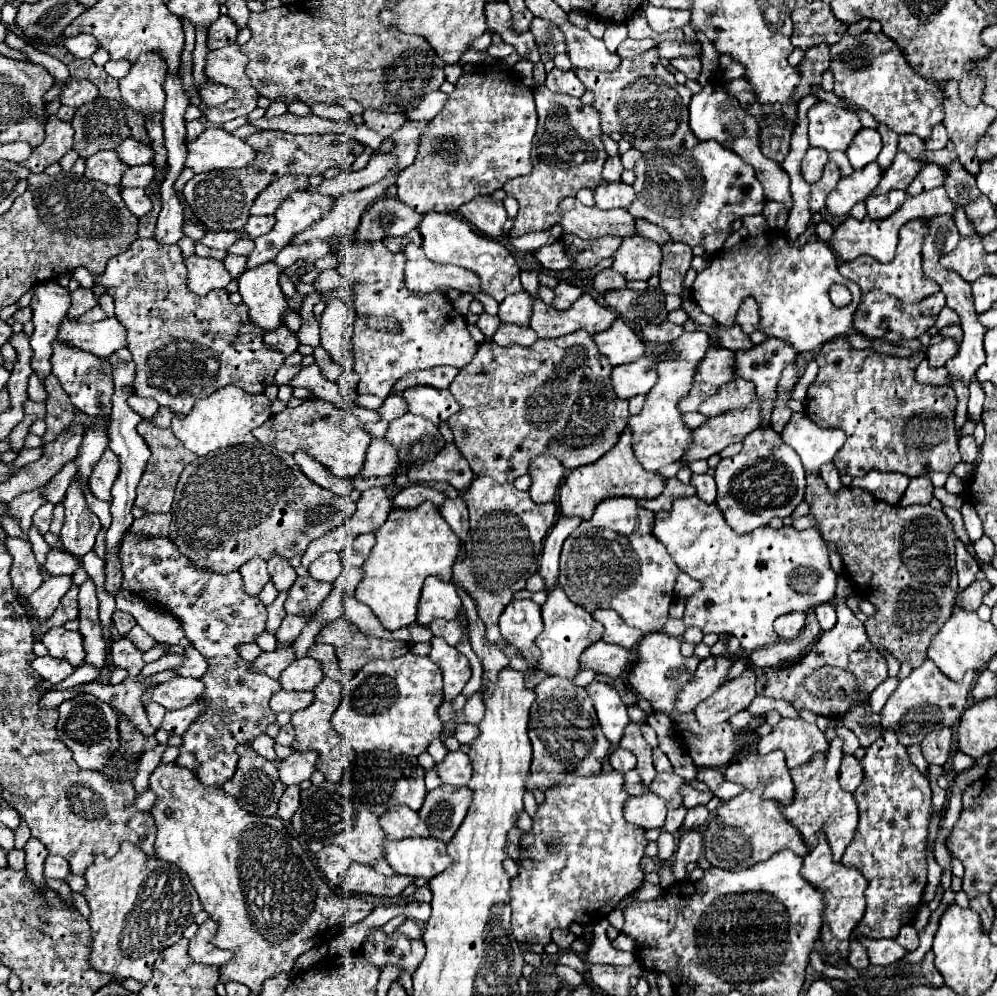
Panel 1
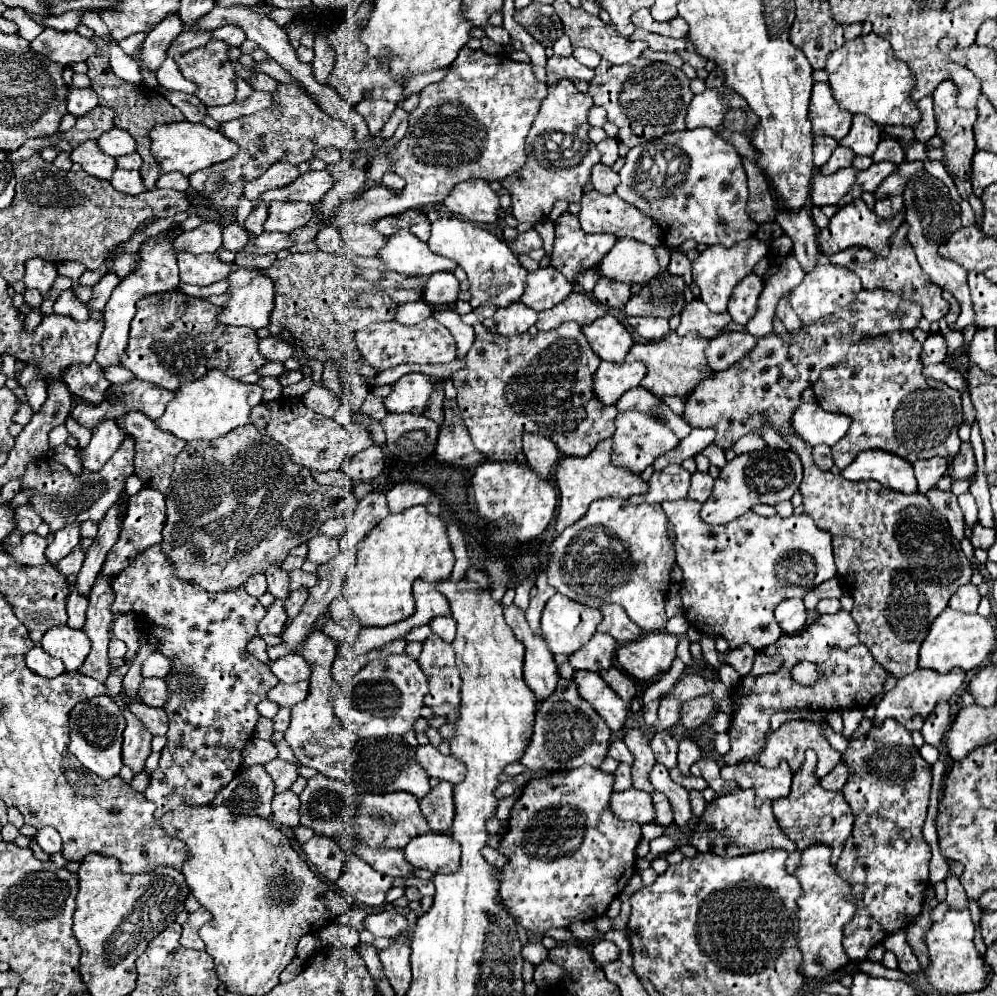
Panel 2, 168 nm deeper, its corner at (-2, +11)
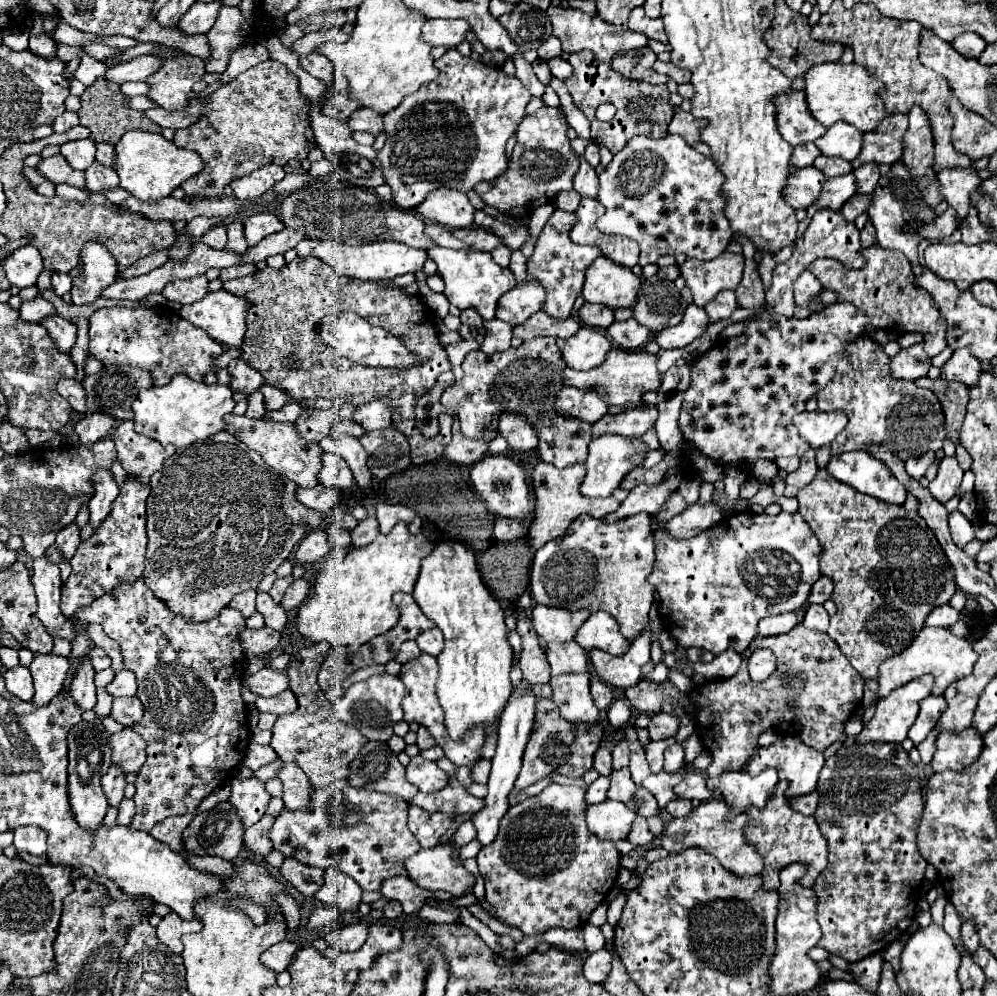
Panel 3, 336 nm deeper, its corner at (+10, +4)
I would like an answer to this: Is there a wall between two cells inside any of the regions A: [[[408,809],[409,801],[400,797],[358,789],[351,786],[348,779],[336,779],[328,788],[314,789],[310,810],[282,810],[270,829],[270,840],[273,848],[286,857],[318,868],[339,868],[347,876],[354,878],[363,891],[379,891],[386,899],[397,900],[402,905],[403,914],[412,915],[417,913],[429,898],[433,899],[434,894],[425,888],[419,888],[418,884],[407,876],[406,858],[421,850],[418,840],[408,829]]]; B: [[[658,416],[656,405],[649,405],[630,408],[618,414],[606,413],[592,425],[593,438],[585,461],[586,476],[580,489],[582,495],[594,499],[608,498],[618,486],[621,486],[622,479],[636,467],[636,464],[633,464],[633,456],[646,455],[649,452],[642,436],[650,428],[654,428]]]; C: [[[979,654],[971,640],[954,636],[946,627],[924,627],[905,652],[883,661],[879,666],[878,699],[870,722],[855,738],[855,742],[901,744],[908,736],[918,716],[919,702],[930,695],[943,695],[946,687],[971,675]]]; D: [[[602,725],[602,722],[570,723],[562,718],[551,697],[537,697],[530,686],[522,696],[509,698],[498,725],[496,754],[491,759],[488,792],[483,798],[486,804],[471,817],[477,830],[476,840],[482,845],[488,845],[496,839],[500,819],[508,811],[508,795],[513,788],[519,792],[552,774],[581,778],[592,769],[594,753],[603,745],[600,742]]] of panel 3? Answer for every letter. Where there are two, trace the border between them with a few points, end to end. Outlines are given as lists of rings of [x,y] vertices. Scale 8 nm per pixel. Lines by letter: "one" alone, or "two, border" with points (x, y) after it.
A: two, border (406, 875), (398, 874), (386, 877), (380, 883), (379, 890)
B: two, border (593, 437), (609, 432), (641, 439)
C: two, border (932, 694), (933, 677), (930, 674), (924, 674), (896, 687), (877, 701)
D: two, border (537, 697), (532, 728), (523, 749), (519, 772), (515, 777), (515, 788)

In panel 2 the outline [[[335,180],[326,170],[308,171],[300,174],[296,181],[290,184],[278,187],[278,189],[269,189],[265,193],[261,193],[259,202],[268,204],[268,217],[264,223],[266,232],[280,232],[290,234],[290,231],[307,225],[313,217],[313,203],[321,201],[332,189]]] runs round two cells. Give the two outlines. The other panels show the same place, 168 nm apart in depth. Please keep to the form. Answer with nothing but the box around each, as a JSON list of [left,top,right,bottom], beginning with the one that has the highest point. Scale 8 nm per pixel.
[[259,170,334,204],[264,201,313,234]]

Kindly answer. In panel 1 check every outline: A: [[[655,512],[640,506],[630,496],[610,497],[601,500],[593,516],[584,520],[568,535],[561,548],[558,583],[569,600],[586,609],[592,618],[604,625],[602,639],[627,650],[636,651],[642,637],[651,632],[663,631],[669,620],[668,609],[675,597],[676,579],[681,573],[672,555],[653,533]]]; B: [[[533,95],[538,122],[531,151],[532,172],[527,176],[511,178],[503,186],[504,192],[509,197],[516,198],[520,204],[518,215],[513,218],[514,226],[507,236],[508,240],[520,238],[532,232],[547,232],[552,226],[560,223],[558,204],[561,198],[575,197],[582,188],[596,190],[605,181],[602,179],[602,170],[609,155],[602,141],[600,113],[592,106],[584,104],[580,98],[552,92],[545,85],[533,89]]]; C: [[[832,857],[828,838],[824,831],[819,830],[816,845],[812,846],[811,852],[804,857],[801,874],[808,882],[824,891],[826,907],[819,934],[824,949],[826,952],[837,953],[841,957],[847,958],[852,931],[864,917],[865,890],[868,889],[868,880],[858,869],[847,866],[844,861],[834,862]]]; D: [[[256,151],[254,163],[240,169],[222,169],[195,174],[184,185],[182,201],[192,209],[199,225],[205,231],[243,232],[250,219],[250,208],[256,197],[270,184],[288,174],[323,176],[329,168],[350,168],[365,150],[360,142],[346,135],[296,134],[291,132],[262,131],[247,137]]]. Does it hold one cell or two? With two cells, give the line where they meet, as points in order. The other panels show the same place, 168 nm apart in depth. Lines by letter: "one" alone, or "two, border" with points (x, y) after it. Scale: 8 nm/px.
A: two, border (591, 613), (597, 608), (612, 609), (625, 623), (636, 627), (644, 635)
B: one
C: one
D: one

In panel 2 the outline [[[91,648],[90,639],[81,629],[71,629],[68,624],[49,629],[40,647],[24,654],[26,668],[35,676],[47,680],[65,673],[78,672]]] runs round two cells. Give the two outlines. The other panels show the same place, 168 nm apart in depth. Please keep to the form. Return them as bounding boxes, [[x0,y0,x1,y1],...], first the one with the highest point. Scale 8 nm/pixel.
[[40,624,91,673],[24,646,65,680]]

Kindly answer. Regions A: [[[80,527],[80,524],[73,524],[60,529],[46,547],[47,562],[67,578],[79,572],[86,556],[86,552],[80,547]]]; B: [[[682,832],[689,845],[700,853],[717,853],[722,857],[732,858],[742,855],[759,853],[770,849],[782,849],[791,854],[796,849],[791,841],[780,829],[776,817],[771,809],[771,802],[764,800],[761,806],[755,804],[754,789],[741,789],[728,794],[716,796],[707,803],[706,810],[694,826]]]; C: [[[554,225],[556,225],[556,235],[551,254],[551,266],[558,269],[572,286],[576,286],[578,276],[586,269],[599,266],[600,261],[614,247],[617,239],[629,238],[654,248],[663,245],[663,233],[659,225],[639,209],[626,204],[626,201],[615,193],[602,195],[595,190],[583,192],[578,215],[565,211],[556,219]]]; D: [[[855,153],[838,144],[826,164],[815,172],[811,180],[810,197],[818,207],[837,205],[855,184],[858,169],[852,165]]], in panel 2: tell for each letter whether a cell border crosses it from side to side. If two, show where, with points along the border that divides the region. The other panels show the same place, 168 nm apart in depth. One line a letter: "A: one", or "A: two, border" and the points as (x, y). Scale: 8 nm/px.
A: two, border (79, 544), (57, 564), (57, 567)
B: one
C: two, border (577, 215), (579, 226), (583, 232), (607, 232), (617, 238)
D: two, border (851, 166), (838, 168), (829, 174), (824, 174), (819, 170)

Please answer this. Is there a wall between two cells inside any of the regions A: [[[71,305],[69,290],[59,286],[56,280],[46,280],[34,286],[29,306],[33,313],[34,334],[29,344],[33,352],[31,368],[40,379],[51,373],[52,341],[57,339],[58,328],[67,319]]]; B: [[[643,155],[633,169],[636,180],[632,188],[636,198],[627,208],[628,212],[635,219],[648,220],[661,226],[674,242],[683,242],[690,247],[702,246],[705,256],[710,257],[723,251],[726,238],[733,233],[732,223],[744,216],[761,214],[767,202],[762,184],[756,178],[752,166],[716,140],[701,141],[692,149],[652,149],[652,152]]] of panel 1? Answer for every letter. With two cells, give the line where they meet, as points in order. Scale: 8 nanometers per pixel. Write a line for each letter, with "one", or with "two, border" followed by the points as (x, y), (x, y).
A: one
B: one

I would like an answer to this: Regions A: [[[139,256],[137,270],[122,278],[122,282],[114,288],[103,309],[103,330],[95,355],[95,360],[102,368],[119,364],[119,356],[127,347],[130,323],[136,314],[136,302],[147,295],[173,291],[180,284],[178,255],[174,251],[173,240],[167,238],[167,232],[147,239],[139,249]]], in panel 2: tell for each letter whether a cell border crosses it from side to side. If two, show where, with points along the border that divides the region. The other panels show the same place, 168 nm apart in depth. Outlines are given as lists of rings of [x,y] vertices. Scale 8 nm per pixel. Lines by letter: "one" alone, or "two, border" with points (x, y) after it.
A: one

